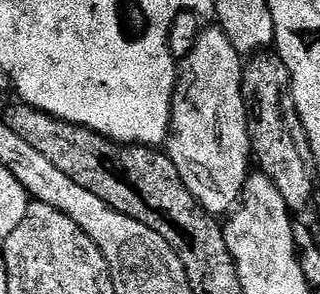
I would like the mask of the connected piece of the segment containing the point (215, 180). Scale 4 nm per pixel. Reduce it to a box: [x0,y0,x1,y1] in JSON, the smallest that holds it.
[164,26,252,218]

